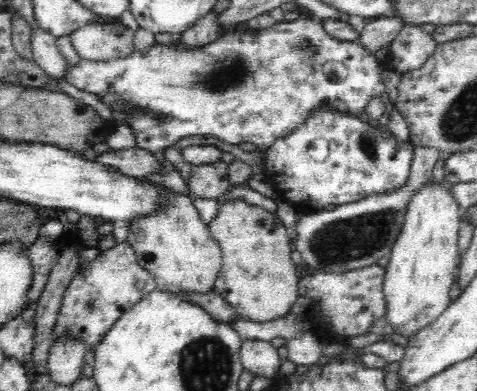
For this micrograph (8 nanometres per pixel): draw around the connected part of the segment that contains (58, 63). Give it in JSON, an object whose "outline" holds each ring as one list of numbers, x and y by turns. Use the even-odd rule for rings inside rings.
{"outline":[[38,27,31,31,30,40,34,62,45,70,49,78,64,79,66,60,56,47,56,37]]}

